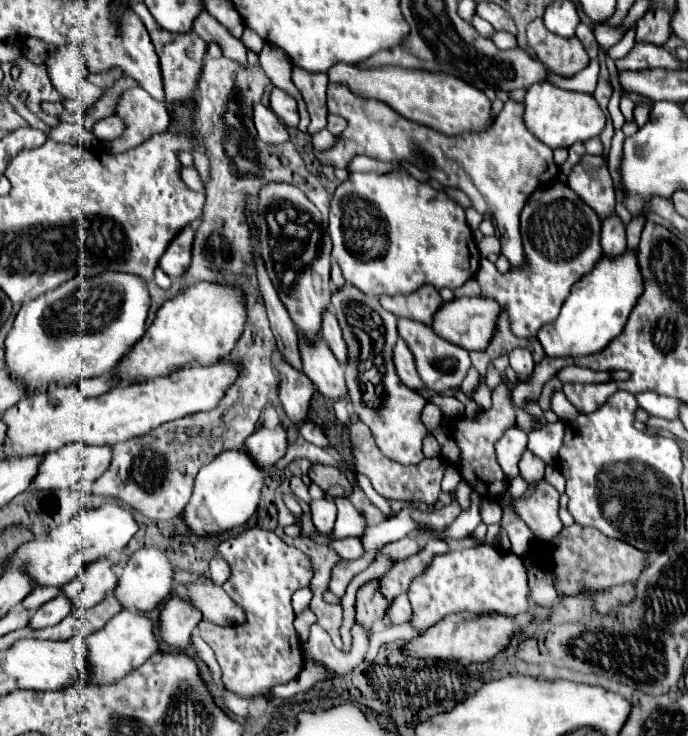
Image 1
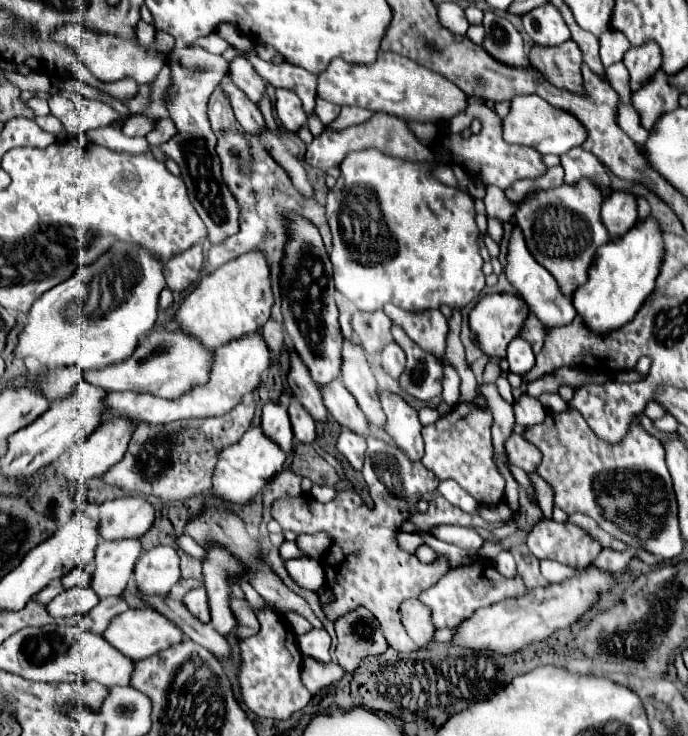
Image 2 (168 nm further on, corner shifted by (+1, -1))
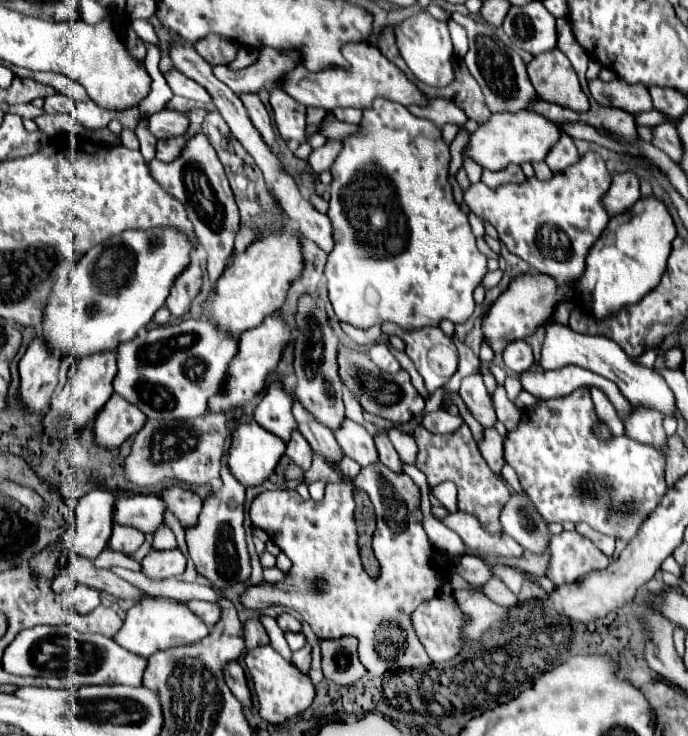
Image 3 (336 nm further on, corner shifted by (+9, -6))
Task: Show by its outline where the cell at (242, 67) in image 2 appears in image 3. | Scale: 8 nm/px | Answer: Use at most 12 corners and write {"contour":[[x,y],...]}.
{"contour":[[255,93],[241,101],[261,139],[271,147],[277,143],[265,105]]}

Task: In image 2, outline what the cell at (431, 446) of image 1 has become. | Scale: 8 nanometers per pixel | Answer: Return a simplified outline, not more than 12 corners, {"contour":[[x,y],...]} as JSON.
{"contour":[[459,402],[423,428],[423,466],[499,504],[489,408]]}

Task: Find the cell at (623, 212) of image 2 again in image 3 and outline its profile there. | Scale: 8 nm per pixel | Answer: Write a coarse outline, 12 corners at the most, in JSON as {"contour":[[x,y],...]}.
{"contour":[[617,173],[603,197],[607,213],[619,215],[641,197],[639,177]]}

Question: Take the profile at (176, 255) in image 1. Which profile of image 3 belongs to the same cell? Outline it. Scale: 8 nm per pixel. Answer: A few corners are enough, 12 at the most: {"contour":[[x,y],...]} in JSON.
{"contour":[[193,263],[167,297],[173,319],[189,311],[201,293],[201,267]]}

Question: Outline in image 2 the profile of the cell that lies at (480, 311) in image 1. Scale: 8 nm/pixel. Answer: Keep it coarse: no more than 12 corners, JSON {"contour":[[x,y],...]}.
{"contour":[[513,294],[483,296],[469,314],[475,344],[505,358],[527,304]]}

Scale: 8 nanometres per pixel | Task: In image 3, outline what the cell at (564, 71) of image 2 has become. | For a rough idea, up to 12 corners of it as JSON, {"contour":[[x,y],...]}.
{"contour":[[533,57],[527,73],[539,99],[587,111],[569,59]]}

